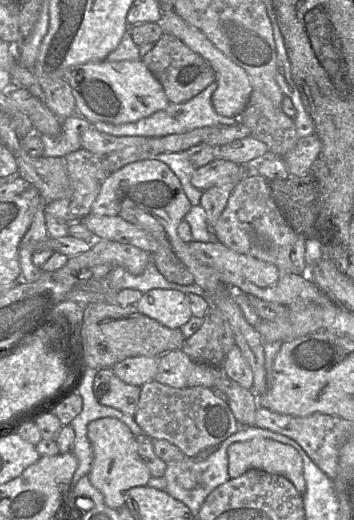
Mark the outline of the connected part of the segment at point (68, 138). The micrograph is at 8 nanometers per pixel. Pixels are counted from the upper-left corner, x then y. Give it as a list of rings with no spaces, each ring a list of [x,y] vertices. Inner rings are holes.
[[[70,116],[61,120],[62,132],[60,136],[54,138],[46,134],[38,133],[33,129],[36,135],[40,135],[44,145],[44,154],[42,157],[65,157],[67,154],[76,151],[81,147],[82,133],[91,127],[91,122],[87,119]]]

